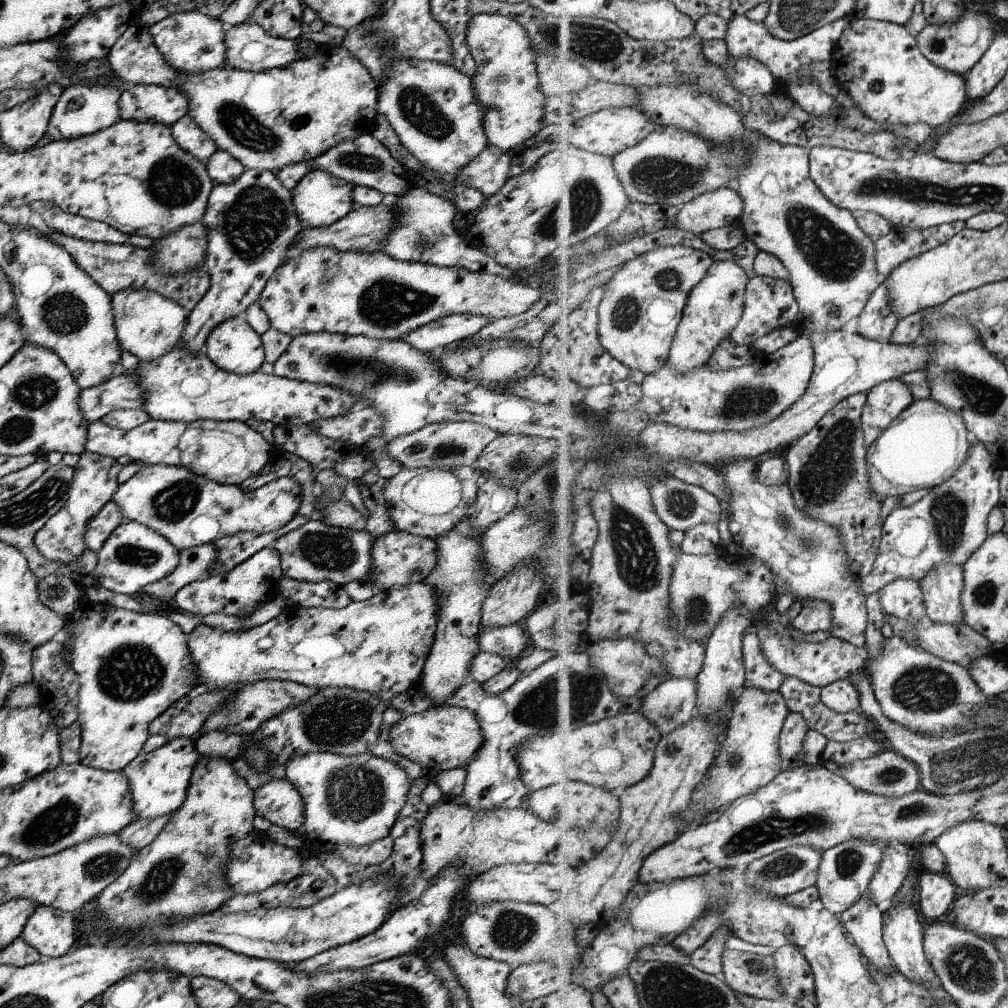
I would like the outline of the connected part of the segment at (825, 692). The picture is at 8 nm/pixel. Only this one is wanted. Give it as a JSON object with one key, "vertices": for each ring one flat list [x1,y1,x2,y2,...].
{"vertices":[[850,679,835,681,821,689,821,699,835,712,850,713,861,709,860,692]]}

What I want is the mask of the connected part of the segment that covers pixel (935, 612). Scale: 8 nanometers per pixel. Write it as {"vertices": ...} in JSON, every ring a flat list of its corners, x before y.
{"vertices":[[943,565,920,582,927,616,936,623,965,623,962,594,966,588,964,567]]}

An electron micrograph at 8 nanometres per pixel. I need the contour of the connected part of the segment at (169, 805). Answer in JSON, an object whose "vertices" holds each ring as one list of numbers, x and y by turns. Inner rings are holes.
{"vertices":[[175,737,148,753,138,754,122,773,128,780,135,819,152,819,171,815,185,800,186,790,194,766,200,756,195,745,187,737]]}

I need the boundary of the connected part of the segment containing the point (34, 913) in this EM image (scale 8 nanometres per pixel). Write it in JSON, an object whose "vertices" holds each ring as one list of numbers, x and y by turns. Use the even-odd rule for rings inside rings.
{"vertices":[[35,905,24,924,24,936,42,958,55,958,80,942,73,930,71,913,45,905]]}

